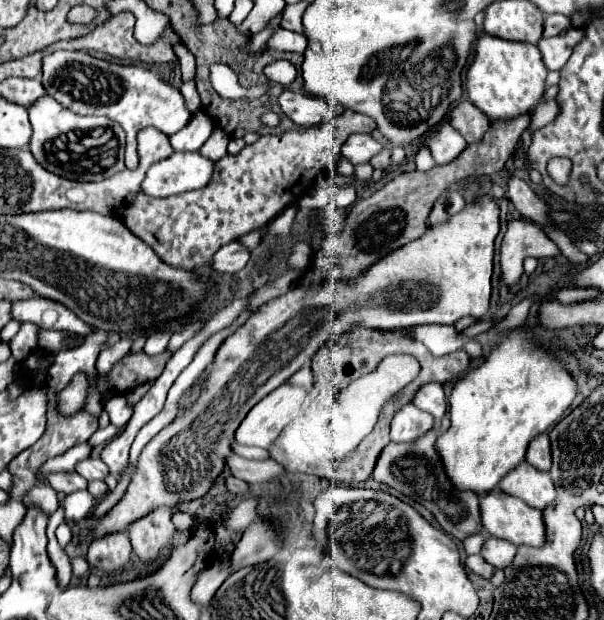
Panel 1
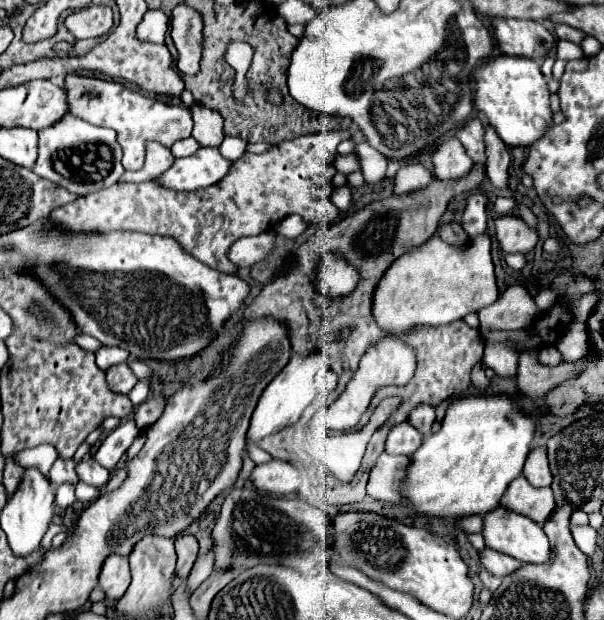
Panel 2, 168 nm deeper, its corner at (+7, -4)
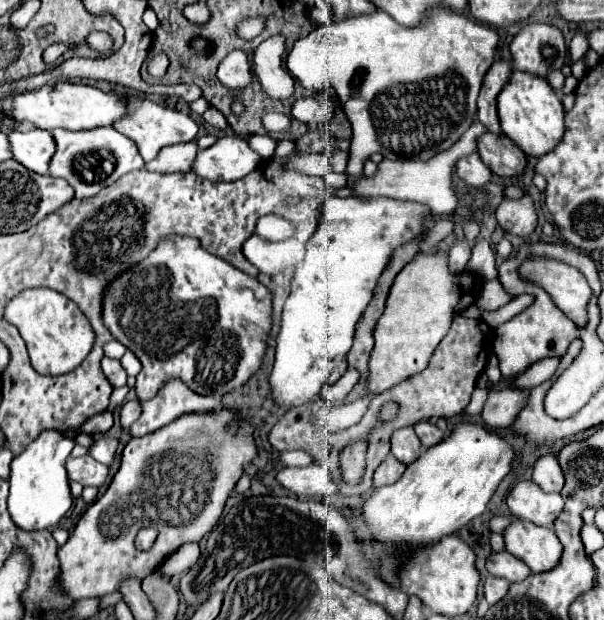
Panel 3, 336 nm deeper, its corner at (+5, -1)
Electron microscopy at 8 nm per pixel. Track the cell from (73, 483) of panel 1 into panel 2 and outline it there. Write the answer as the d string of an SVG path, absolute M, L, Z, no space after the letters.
M58 458L58 460L54 462L54 466L50 468L50 480L52 480L54 484L64 484L64 482L76 484L78 478L76 478L76 472L74 472L74 460Z

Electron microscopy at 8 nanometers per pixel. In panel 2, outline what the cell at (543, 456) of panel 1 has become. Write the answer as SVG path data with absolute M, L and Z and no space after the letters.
M536 448L528 454L526 458L526 464L524 464L524 470L522 470L524 478L540 488L540 486L550 486L552 484L552 474L550 474L550 468L548 468L548 458L546 458L546 448Z

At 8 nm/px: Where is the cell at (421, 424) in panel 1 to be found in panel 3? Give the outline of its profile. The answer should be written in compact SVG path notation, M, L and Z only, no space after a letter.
M402 427L402 429L394 431L390 443L392 443L392 455L398 457L398 461L404 461L406 465L410 461L416 461L418 455L422 455L422 451L424 451L424 447L412 427Z

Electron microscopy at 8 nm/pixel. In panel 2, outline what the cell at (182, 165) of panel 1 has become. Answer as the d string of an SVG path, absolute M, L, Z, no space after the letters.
M200 148L188 158L178 158L174 166L158 178L158 182L178 192L200 190L220 182L230 166L232 160L226 160L218 148Z

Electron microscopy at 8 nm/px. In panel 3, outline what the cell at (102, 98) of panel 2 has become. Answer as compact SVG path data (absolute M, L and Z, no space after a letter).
M124 93L124 99L126 99L126 115L122 119L118 119L112 127L136 143L138 153L144 161L152 161L158 155L158 151L166 145L194 141L194 137L198 133L198 125L188 115L184 115L176 109L170 109L170 107L158 105L144 97Z

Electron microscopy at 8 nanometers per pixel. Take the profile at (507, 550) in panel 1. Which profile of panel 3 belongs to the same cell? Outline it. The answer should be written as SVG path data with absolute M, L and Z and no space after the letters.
M498 551L498 553L492 553L488 559L486 559L486 569L494 575L494 577L502 577L510 583L514 581L522 581L526 579L526 575L530 575L530 569L524 561L520 561L518 557L506 553L506 551Z

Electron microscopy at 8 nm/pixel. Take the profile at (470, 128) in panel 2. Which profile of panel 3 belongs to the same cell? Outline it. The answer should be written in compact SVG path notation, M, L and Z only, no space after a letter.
M484 133L478 137L478 153L484 165L500 177L520 175L526 167L526 155L508 137L494 137L492 133Z

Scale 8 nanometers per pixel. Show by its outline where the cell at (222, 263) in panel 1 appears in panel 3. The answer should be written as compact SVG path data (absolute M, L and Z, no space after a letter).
M254 233L244 241L242 253L260 271L264 271L268 275L280 274L280 280L277 281L277 285L279 285L277 287L280 289L279 297L286 301L290 293L294 271L298 263L304 261L305 244L298 239L268 241L268 239L260 237L258 233Z

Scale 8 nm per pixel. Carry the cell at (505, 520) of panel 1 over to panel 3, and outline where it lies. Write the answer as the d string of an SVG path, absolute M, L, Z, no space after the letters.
M514 517L502 535L506 551L522 559L532 573L550 571L560 561L562 545L552 529Z

